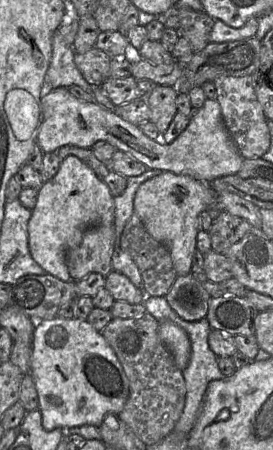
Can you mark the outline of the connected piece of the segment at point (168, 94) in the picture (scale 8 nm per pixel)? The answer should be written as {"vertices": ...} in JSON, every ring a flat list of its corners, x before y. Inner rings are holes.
{"vertices":[[158,84,147,97,151,111,150,121,163,134,177,113,176,98,177,91,172,86]]}

